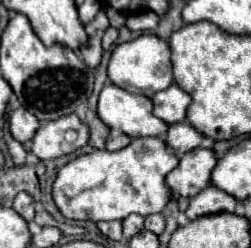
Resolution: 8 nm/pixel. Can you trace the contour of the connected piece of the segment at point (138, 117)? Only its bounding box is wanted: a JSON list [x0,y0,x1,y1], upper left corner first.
[97,83,167,139]

